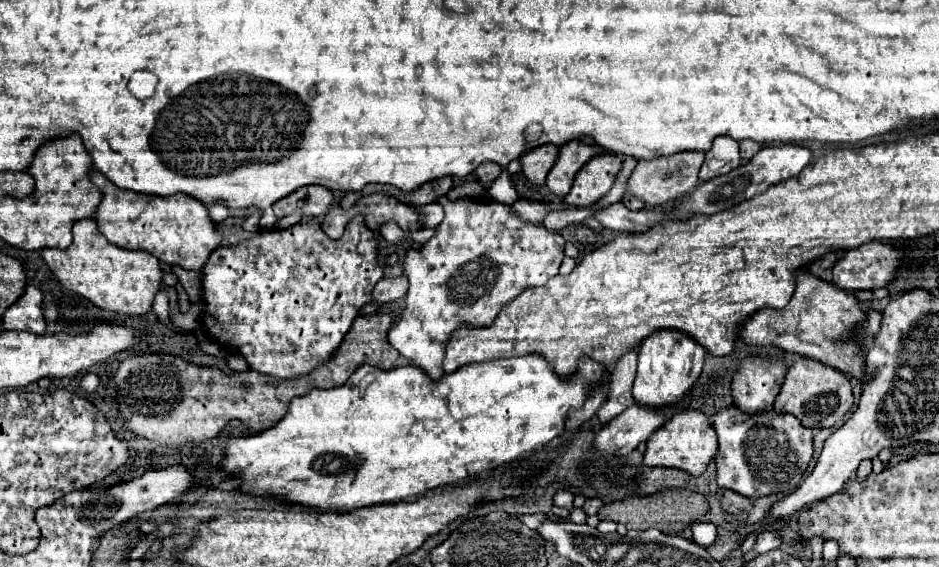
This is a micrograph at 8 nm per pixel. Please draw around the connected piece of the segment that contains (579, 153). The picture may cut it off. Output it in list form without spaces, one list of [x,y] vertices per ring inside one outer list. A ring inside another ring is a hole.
[[[574,140],[574,142],[568,142],[566,146],[560,148],[560,156],[554,164],[554,168],[550,170],[548,174],[548,180],[546,180],[546,186],[556,194],[556,196],[566,196],[566,192],[572,188],[572,182],[574,182],[574,176],[576,172],[590,160],[594,158],[596,154],[600,152],[606,152],[602,150],[600,146],[590,146],[590,144],[584,144],[580,140]]]

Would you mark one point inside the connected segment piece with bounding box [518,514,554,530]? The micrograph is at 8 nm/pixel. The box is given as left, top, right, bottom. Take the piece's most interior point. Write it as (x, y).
(532, 521)

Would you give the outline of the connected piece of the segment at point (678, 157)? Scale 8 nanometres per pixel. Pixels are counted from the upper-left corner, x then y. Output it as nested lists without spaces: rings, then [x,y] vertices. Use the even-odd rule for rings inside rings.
[[[676,152],[666,158],[654,158],[654,160],[638,160],[638,166],[634,168],[630,180],[628,180],[628,192],[642,198],[648,206],[656,208],[664,202],[676,200],[680,196],[686,196],[686,192],[692,192],[698,184],[698,170],[702,166],[704,152]]]

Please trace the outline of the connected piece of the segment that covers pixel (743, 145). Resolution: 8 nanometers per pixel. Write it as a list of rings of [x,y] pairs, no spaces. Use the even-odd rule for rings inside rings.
[[[744,140],[744,142],[740,142],[740,154],[742,154],[744,162],[748,162],[758,150],[760,150],[760,144],[758,144],[758,142],[752,142],[752,140]]]

